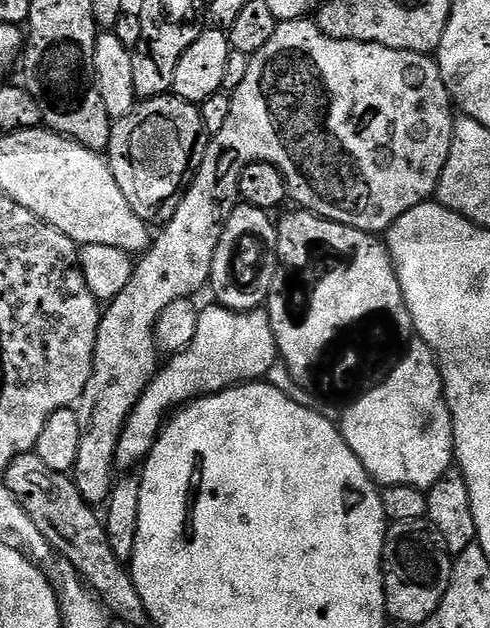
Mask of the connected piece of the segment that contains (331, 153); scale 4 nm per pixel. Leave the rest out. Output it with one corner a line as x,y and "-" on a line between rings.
304,18
301,20
284,20
279,23
273,38
257,50
257,54
251,57
249,62
249,71
245,74
245,79
237,90
231,93
231,105
229,106
229,119
225,121
225,126
217,130
207,141
205,158
193,178
193,182
187,187
187,193
181,198
173,218
158,229
157,235
152,239
150,248
138,257
137,263
131,269
129,286
117,294
102,309
99,317
99,329
97,330
97,342
93,350
93,370
85,390
81,394
78,405
75,408
77,422
81,422
81,446
77,449
77,462
73,479
78,488
78,492
92,506
101,506
106,503
111,493
111,485
115,480
115,455
117,454
117,442
121,438
121,430
129,418
129,414
137,406
141,394
149,386
149,382
157,369
160,367
161,360
155,357
157,345
155,342
155,323
158,322
159,316
173,302
195,298
202,288
208,287
211,271
213,270
213,254
217,254
217,246
221,242
223,225
233,214
233,210
240,203
239,179
241,174
251,164
272,164
281,175
283,181
287,183
288,197
293,201
296,200
300,209
308,212
314,212
317,216
323,216
327,220
332,220
345,226
353,226
357,230
365,230
372,234
386,233
387,229
401,218
401,214
409,214
417,206
428,203
439,191
439,179
445,170
445,162
449,162
449,150
453,146
453,130
457,119
456,109
453,107
453,101
445,82
441,78
438,59
432,58
426,52
410,52
409,50
393,50
389,46
380,44
370,44
369,42
353,42
352,40
342,40
341,38
329,38
322,30
319,29
318,23
314,19

